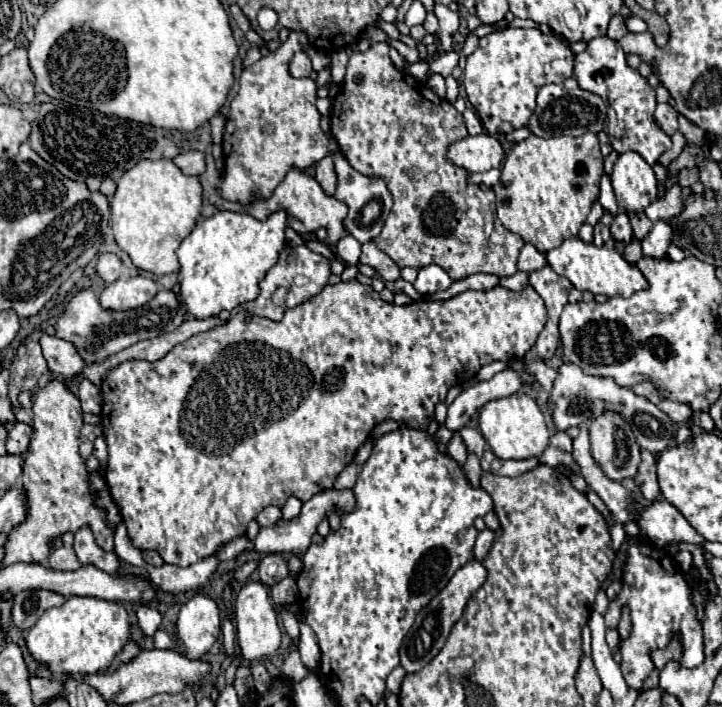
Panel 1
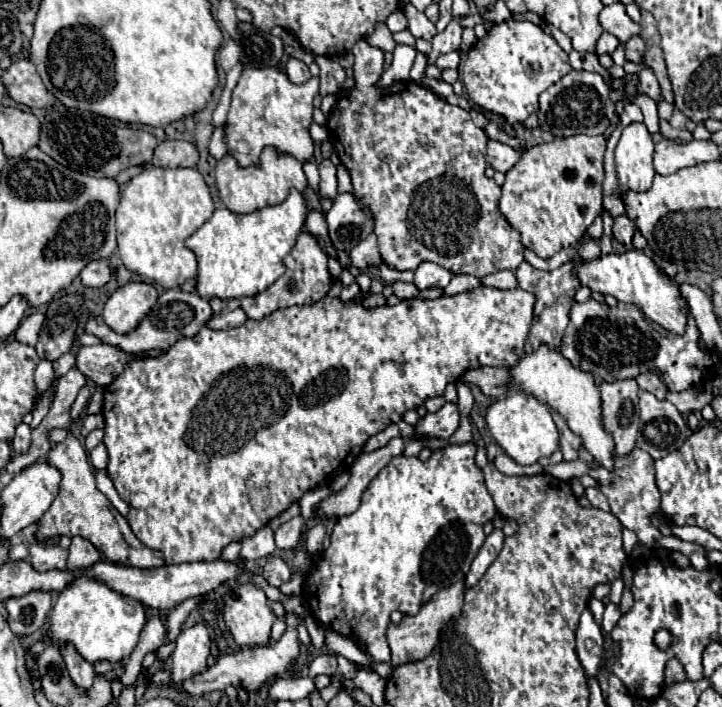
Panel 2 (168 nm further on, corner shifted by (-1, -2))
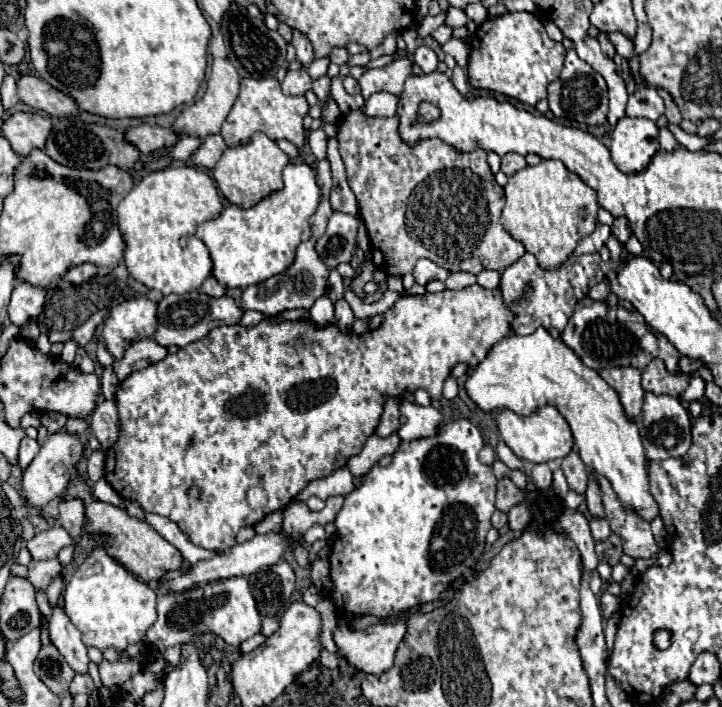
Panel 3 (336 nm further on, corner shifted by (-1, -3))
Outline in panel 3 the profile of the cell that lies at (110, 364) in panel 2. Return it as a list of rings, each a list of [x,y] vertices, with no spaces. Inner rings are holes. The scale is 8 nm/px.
[[[145,338],[139,342],[133,342],[127,350],[125,356],[121,360],[113,362],[113,368],[119,376],[119,380],[125,380],[131,372],[141,370],[153,362],[159,362],[167,356],[167,348],[163,348],[161,344],[155,344],[153,338]]]

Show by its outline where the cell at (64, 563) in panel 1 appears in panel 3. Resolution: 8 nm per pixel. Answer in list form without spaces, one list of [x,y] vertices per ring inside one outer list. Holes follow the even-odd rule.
[[[57,558],[53,560],[45,560],[45,562],[37,562],[37,560],[31,560],[31,564],[27,566],[29,568],[29,574],[27,574],[27,580],[33,584],[35,590],[47,590],[49,582],[59,576],[61,572],[61,562]]]

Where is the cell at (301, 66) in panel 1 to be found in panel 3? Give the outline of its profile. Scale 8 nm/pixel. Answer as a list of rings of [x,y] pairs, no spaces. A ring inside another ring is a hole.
[[[299,68],[299,70],[289,70],[285,80],[281,82],[281,90],[287,94],[287,96],[305,96],[307,90],[311,90],[311,76],[307,74],[305,68]]]

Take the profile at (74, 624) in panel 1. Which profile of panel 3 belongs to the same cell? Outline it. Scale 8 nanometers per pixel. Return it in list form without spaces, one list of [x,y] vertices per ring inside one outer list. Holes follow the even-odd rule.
[[[99,536],[99,544],[83,560],[83,564],[67,580],[63,592],[63,608],[71,622],[83,636],[85,646],[95,646],[107,650],[109,646],[125,650],[131,644],[139,644],[145,638],[145,632],[155,622],[155,590],[129,572],[123,564],[107,554],[107,536]]]

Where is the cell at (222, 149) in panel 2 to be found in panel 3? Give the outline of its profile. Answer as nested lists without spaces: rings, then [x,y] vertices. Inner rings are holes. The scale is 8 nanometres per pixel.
[[[211,134],[203,140],[203,144],[191,154],[191,162],[195,166],[203,166],[203,168],[213,168],[217,164],[217,160],[221,158],[223,150],[227,148],[225,140],[221,138],[221,134]]]

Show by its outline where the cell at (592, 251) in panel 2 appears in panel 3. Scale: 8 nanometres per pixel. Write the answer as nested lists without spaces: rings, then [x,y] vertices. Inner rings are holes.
[[[525,252],[515,264],[507,266],[501,272],[499,288],[503,294],[503,302],[515,314],[515,318],[511,320],[513,332],[515,334],[531,334],[539,326],[543,326],[543,328],[547,328],[547,332],[553,338],[559,338],[563,328],[567,326],[567,320],[571,318],[577,302],[587,296],[589,287],[591,288],[605,278],[599,264],[601,264],[599,252],[581,254],[581,256],[573,254],[561,268],[543,270],[537,266],[535,256]]]

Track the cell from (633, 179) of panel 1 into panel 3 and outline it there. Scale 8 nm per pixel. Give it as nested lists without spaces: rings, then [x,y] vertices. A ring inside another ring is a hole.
[[[623,116],[617,126],[611,132],[611,160],[615,162],[615,166],[621,172],[633,174],[633,172],[641,172],[647,168],[651,156],[659,150],[659,140],[657,140],[659,128],[653,120],[649,118],[631,118],[631,116]]]

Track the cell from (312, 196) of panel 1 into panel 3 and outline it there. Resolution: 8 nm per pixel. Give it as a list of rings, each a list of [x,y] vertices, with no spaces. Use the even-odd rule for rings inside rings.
[[[255,132],[247,144],[237,144],[223,152],[221,160],[213,168],[213,178],[221,194],[229,202],[249,208],[257,204],[261,198],[265,198],[269,192],[283,188],[281,172],[287,164],[289,164],[289,156],[263,132]]]

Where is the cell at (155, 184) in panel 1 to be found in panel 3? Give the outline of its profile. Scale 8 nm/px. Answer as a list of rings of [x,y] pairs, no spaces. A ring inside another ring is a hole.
[[[169,166],[147,174],[119,202],[119,228],[125,238],[125,264],[129,274],[163,296],[187,294],[201,288],[213,262],[205,244],[195,238],[201,222],[221,214],[223,204],[215,182],[193,166]]]

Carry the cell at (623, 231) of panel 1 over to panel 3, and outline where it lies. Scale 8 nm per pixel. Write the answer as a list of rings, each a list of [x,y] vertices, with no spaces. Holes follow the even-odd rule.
[[[615,218],[615,222],[613,222],[613,236],[621,242],[621,244],[625,244],[627,240],[629,240],[629,236],[631,236],[631,228],[629,228],[629,220],[627,218]]]

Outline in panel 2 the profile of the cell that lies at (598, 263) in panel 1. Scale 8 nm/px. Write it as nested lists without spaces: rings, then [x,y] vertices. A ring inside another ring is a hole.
[[[627,251],[627,253],[609,253],[601,255],[593,261],[585,261],[581,257],[571,259],[573,275],[581,281],[581,285],[589,287],[591,291],[599,291],[603,295],[613,295],[621,303],[635,303],[643,309],[643,313],[659,323],[663,329],[673,333],[685,331],[685,317],[687,317],[687,301],[679,297],[677,285],[669,277],[661,277],[657,265],[641,251]]]

